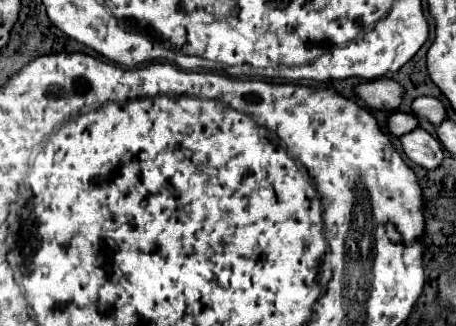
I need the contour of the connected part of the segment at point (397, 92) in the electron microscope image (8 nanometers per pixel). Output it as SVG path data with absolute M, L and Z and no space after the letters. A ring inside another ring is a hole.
M389 77L367 81L367 83L359 85L355 89L355 93L371 109L379 109L379 111L387 111L387 113L397 111L399 105L403 103L403 87Z

